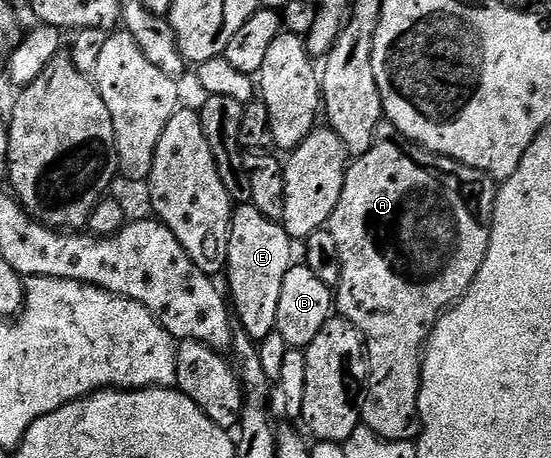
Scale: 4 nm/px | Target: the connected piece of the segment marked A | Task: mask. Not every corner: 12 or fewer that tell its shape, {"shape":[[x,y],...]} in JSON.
{"shape":[[378,140],[329,216],[361,425],[414,432],[423,346],[489,246],[479,180]]}

